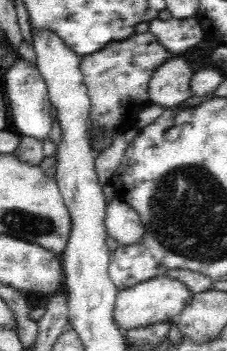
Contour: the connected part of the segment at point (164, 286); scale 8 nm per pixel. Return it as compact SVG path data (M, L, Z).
M166 274L158 275L148 281L141 281L133 284L132 287L119 290L113 319L123 332L140 326L153 325L155 321L171 321L172 317L179 315L187 306L190 306L194 297L195 293L180 280Z

